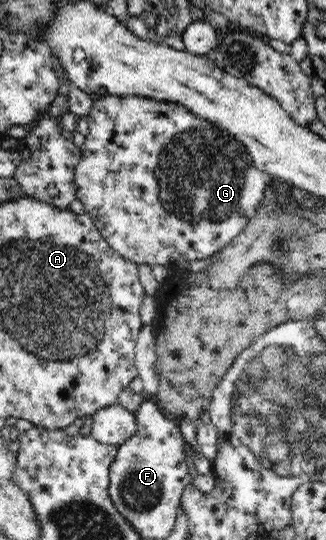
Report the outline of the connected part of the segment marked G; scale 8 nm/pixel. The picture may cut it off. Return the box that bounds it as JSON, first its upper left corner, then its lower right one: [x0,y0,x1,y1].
[74,95,271,266]

